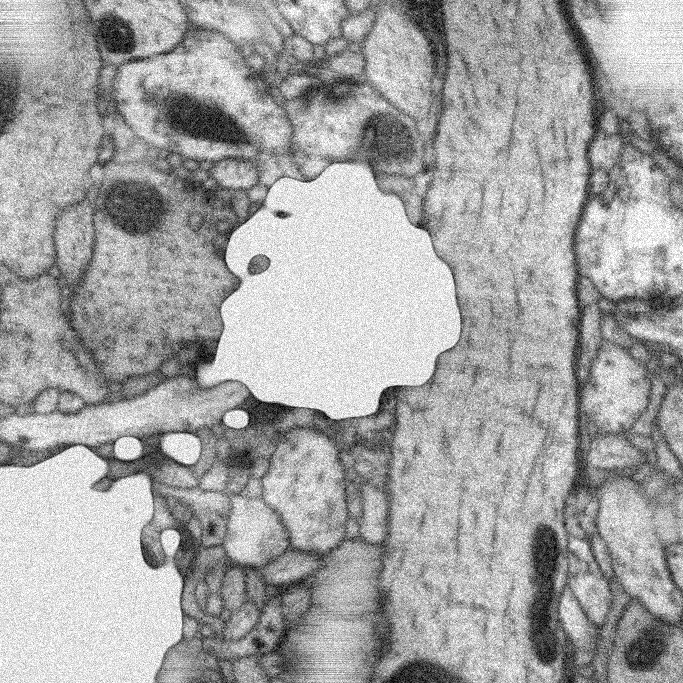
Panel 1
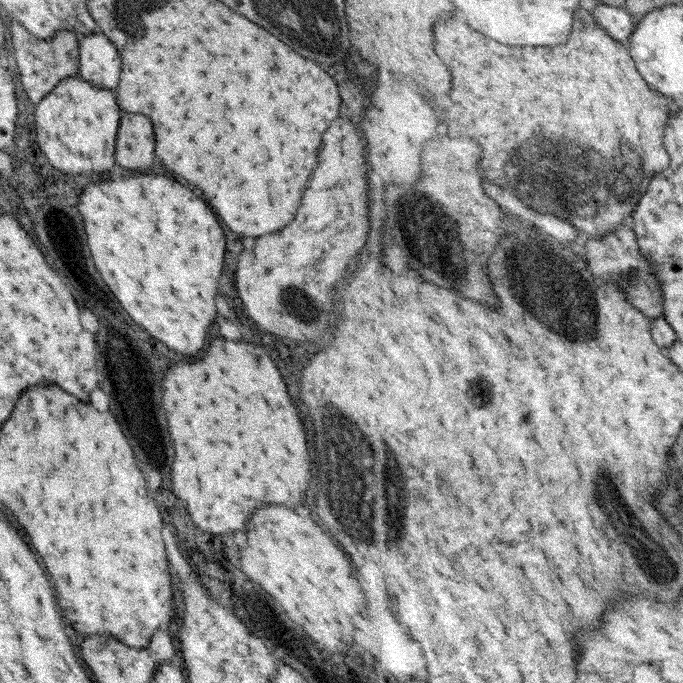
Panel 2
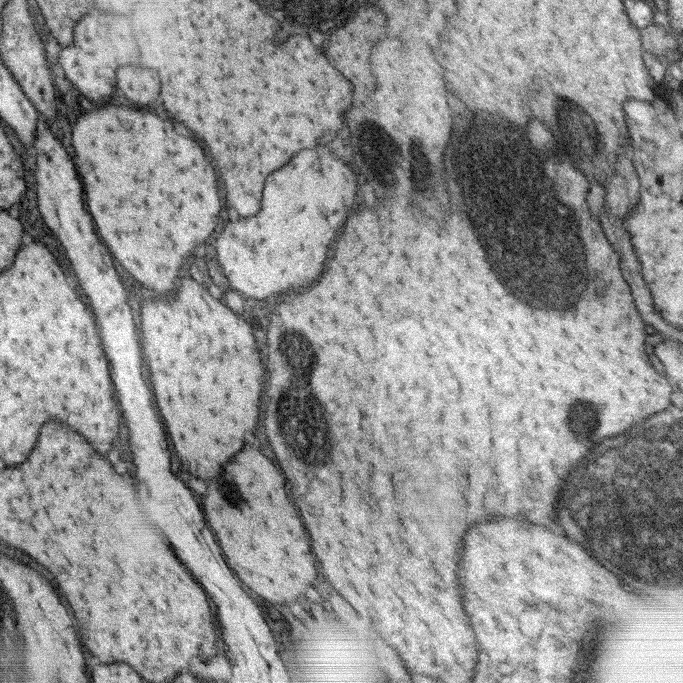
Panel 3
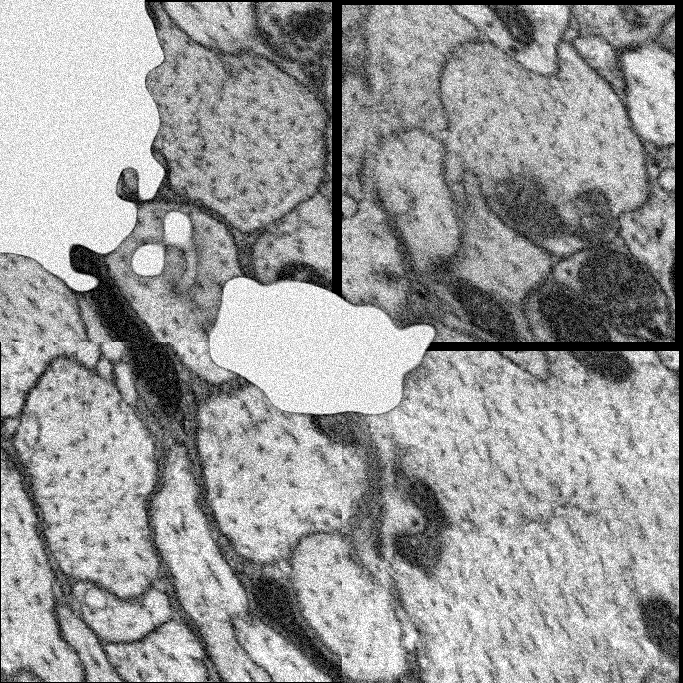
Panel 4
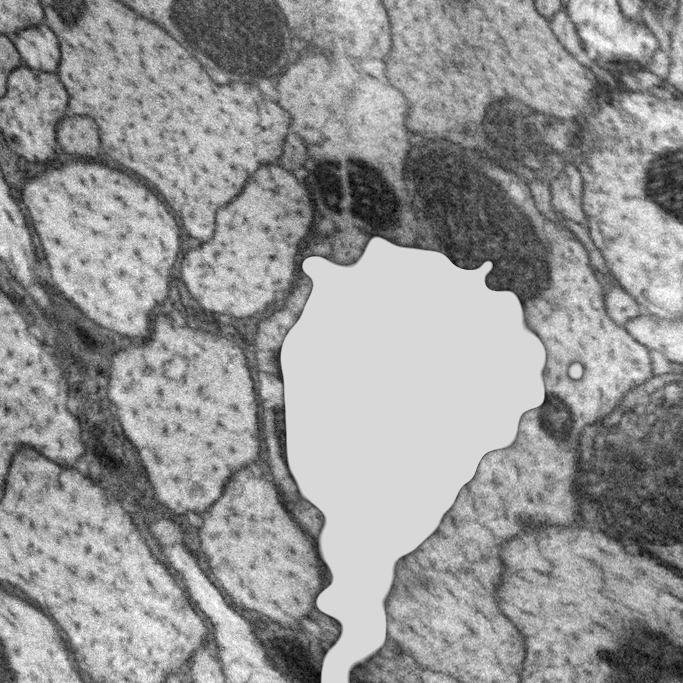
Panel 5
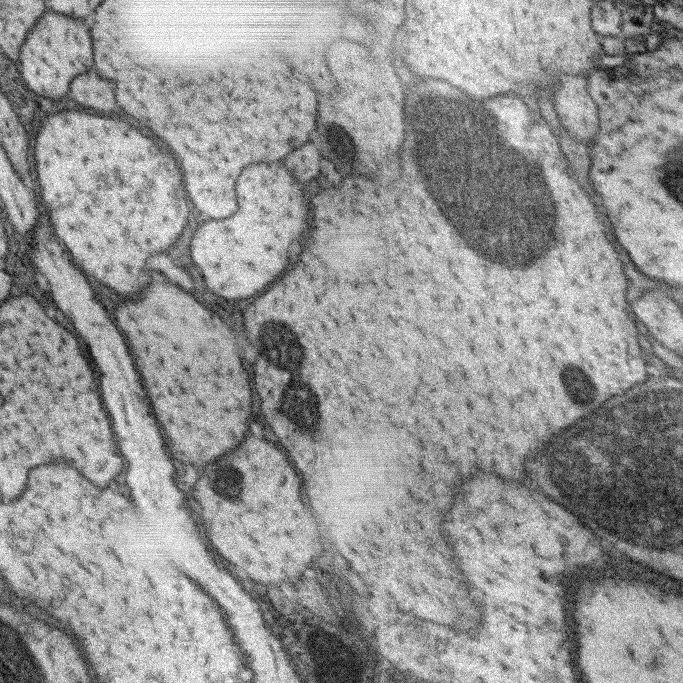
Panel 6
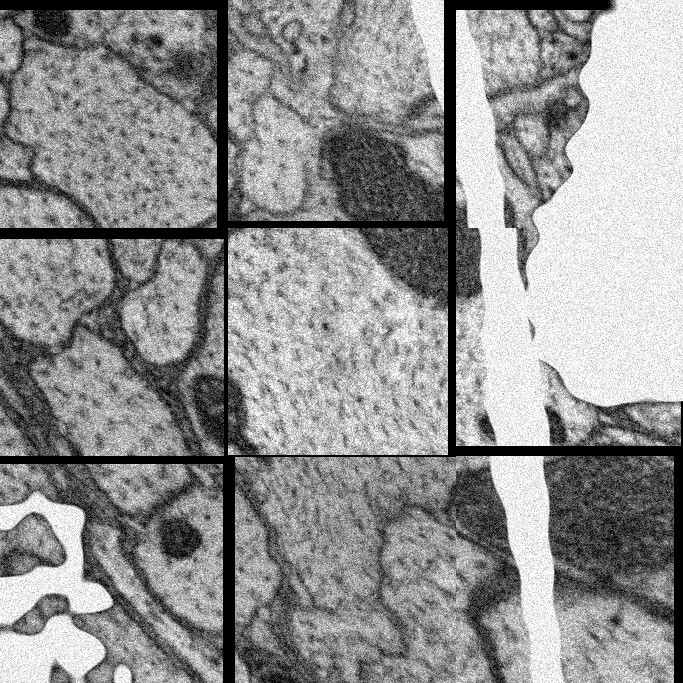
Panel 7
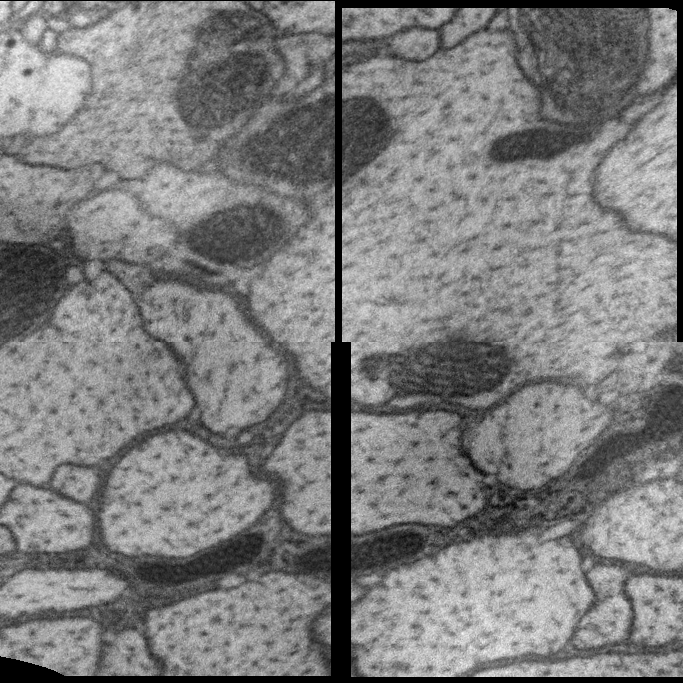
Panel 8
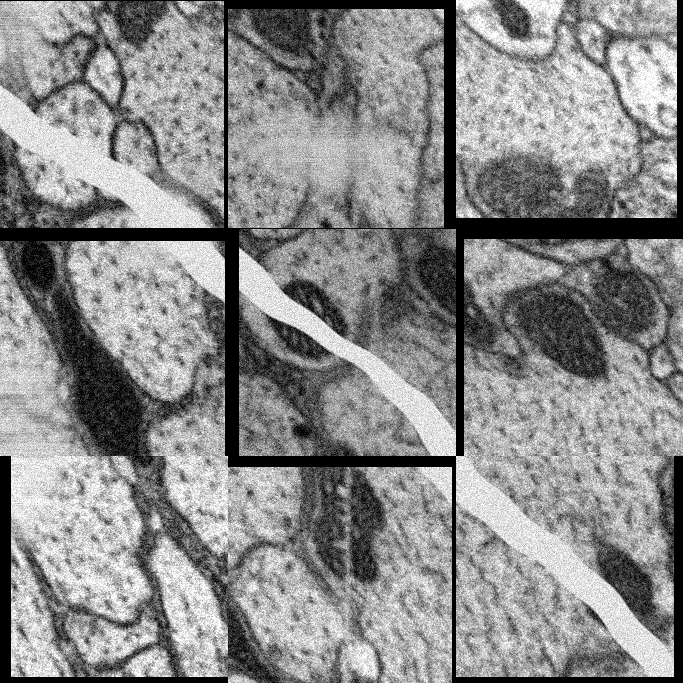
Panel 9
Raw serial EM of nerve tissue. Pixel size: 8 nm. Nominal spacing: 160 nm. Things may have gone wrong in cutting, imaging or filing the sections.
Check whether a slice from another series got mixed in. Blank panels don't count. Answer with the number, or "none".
1

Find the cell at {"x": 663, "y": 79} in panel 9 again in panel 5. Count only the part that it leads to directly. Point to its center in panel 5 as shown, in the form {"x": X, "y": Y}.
{"x": 609, "y": 40}

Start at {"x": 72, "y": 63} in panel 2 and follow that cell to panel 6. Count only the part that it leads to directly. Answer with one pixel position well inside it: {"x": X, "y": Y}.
{"x": 9, "y": 15}

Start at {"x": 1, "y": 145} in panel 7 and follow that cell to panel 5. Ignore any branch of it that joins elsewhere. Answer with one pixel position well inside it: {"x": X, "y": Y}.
{"x": 77, "y": 135}

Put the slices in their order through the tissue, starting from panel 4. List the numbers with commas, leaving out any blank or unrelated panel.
4, 9, 2, 8, 5, 3, 6, 7

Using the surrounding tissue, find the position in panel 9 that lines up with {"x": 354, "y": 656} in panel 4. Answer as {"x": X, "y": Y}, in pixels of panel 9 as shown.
{"x": 315, "y": 674}

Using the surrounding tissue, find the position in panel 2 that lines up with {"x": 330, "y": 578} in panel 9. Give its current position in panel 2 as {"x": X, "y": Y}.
{"x": 361, "y": 560}

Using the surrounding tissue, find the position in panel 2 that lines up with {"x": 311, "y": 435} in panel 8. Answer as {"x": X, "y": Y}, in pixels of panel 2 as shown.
{"x": 242, "y": 357}

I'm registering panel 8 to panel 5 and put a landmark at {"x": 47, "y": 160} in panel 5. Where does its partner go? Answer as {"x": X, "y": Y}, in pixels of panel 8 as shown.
{"x": 75, "y": 524}

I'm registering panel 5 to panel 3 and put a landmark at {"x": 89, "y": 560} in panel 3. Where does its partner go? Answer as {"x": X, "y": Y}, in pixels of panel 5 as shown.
{"x": 82, "y": 606}

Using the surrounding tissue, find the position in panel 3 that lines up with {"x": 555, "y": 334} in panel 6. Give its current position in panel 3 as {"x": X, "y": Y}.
{"x": 563, "y": 355}

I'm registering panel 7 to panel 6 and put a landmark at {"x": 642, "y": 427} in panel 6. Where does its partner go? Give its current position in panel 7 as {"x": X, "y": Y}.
{"x": 613, "y": 487}

